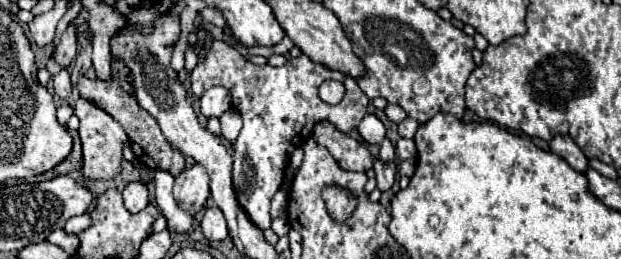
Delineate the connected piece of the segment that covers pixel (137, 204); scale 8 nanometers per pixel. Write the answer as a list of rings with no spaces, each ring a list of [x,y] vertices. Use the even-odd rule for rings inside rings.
[[[141,181],[127,183],[125,189],[123,189],[123,201],[125,201],[125,207],[127,207],[127,211],[131,211],[131,213],[143,211],[143,207],[147,207],[147,203],[149,203],[147,197],[149,197],[147,185],[141,183]]]

